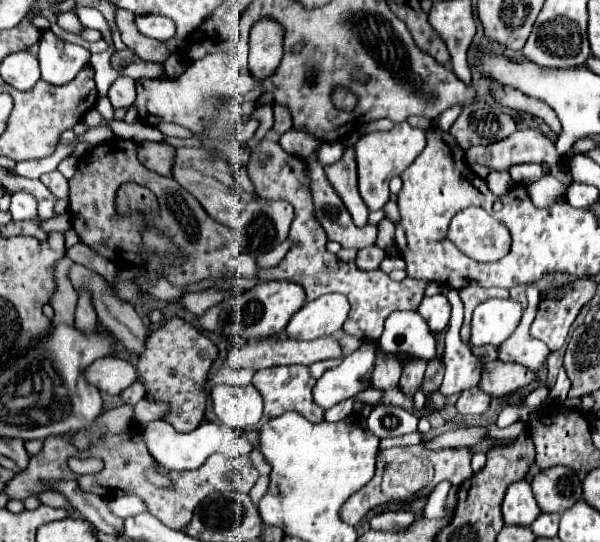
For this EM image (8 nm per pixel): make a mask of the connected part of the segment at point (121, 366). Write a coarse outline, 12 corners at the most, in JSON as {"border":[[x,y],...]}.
{"border":[[120,357],[86,367],[90,385],[120,395],[136,381],[136,367]]}

